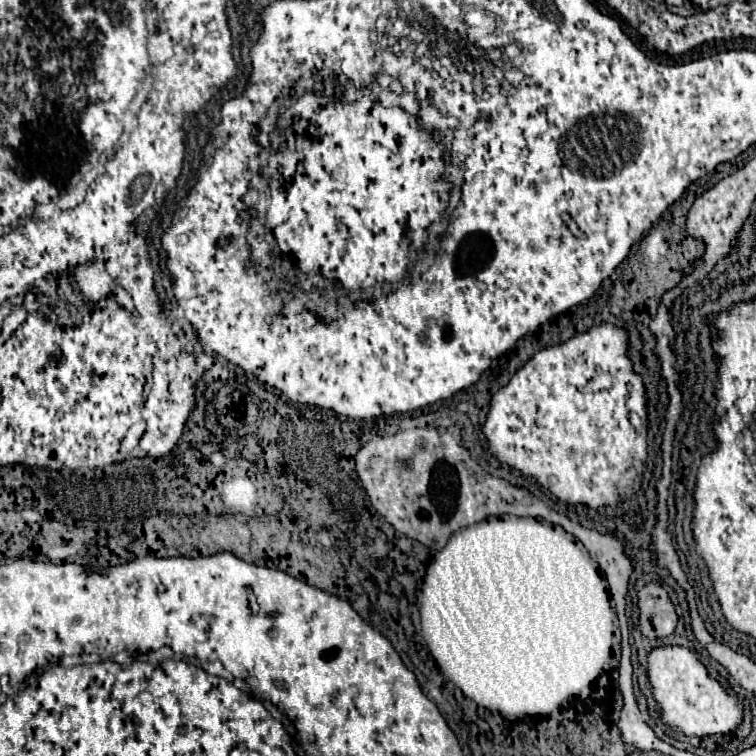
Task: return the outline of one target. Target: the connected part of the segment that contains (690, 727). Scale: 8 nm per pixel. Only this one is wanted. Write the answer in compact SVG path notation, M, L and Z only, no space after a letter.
M657 648L647 656L647 662L651 690L667 726L677 728L687 736L703 736L733 732L743 720L743 708L737 700L733 700L719 682L707 676L705 666L689 648Z

